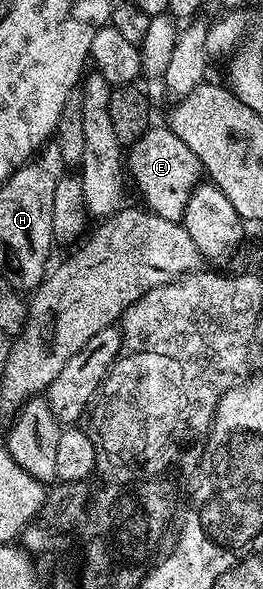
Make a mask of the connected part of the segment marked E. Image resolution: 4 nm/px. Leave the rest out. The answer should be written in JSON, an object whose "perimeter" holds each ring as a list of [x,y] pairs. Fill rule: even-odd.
{"perimeter":[[[149,125],[142,137],[130,144],[126,151],[126,171],[136,182],[136,191],[144,198],[142,201],[147,210],[175,223],[183,220],[188,192],[202,175],[198,157],[194,157],[190,145],[186,145],[186,141],[182,141],[182,137],[178,137],[178,133],[171,131],[167,125]]]}

